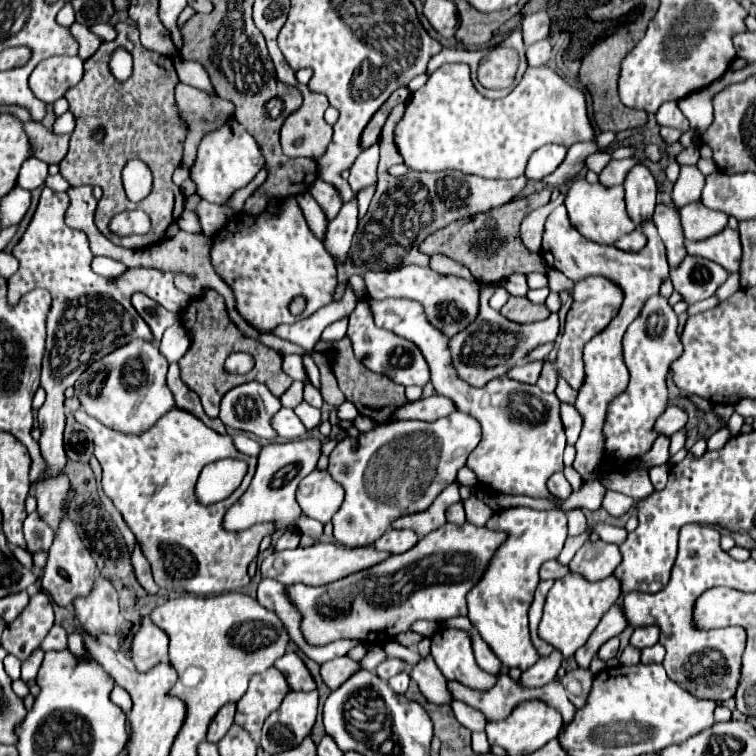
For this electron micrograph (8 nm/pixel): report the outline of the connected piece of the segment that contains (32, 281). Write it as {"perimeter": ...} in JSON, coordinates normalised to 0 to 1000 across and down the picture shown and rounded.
{"perimeter":[[[56,251],[48,283],[32,307],[29,317],[19,328],[19,339],[26,354],[11,368],[11,399],[22,402],[34,388],[46,381],[61,381],[69,389],[69,407],[61,421],[61,468],[56,481],[56,513],[61,516],[61,532],[50,542],[50,561],[56,569],[53,595],[63,608],[69,624],[79,624],[87,614],[85,601],[85,516],[98,511],[106,495],[138,468],[164,458],[164,452],[188,447],[201,450],[198,434],[177,410],[172,394],[177,386],[188,386],[206,397],[221,410],[237,415],[251,402],[254,392],[238,386],[230,378],[230,360],[212,360],[201,354],[169,354],[156,368],[138,368],[122,360],[119,349],[124,336],[119,333],[116,315],[106,304],[95,304],[85,296],[85,280],[93,270],[87,254]]]}

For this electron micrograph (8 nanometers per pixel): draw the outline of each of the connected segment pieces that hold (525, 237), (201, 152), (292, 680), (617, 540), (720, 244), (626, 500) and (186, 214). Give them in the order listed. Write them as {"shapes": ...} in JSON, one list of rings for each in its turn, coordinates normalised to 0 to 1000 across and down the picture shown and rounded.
{"shapes":[[[[728,267],[728,270],[706,278],[704,283],[698,283],[698,288],[693,288],[693,294],[690,294],[690,320],[696,323],[698,331],[714,333],[720,296],[722,296],[722,288],[728,286],[730,278],[733,278],[733,270]]],[[[304,156],[291,172],[275,177],[265,188],[259,217],[251,222],[251,235],[262,246],[262,259],[275,262],[286,270],[299,270],[307,257],[328,246],[347,222],[349,206],[344,201],[344,193],[328,175],[323,175],[323,169],[317,169],[317,164],[312,164],[310,156]]],[[[381,860],[370,873],[365,873],[362,881],[378,894],[386,913],[418,913],[413,892],[407,889],[405,878],[389,860]]],[[[791,693],[786,698],[786,704],[791,704],[791,709],[799,717],[810,717],[810,720],[823,720],[828,714],[828,701],[825,698],[815,698],[815,696],[804,696],[804,693]]],[[[960,302],[958,307],[952,307],[952,312],[942,312],[942,317],[907,320],[907,331],[915,339],[929,339],[934,344],[952,349],[963,360],[979,357],[981,325],[979,325],[976,307],[968,302]]],[[[804,648],[802,656],[799,656],[799,664],[796,664],[796,672],[799,672],[804,680],[810,680],[810,683],[825,683],[839,667],[841,667],[839,659],[825,656],[825,653],[820,653],[820,651]]],[[[243,278],[235,290],[235,299],[238,299],[238,304],[251,307],[251,310],[262,310],[267,304],[261,283],[247,278]]]]}

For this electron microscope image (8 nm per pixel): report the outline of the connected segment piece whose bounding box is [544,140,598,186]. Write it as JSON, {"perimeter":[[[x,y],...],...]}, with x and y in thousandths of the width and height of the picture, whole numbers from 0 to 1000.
{"perimeter":[[[780,185],[780,188],[765,188],[765,190],[754,193],[746,217],[741,217],[741,222],[738,222],[735,228],[730,228],[730,233],[720,235],[720,241],[722,241],[725,246],[743,246],[746,241],[757,238],[762,230],[770,228],[775,209],[778,209],[780,204],[786,204],[788,198],[791,198],[788,185]]]}

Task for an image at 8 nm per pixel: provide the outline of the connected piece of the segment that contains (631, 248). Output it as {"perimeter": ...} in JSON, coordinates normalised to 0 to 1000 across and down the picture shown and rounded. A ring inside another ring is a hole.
{"perimeter":[[[839,304],[828,312],[823,312],[820,317],[815,317],[815,328],[817,331],[828,331],[828,333],[847,333],[854,323],[854,312],[847,304]]]}

